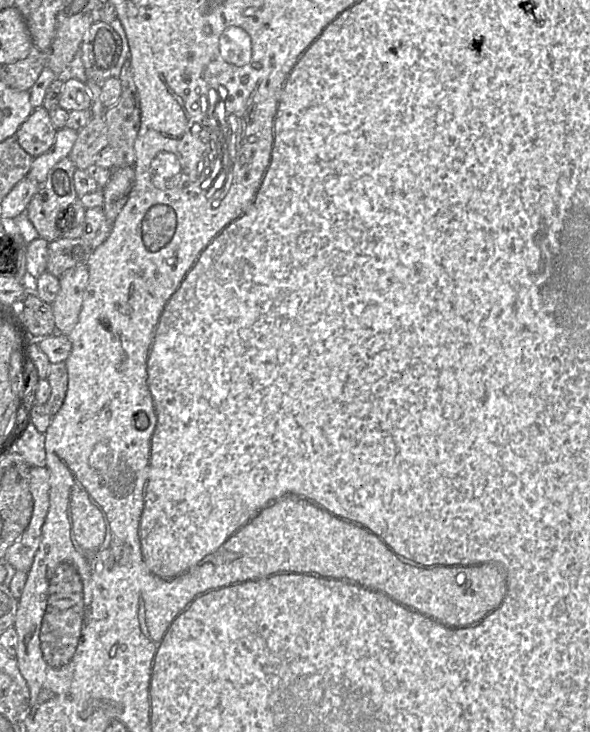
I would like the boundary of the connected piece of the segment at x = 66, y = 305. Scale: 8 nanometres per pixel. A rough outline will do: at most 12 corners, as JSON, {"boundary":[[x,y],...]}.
{"boundary":[[87,266],[59,277],[52,303],[56,332],[78,322],[88,284]]}

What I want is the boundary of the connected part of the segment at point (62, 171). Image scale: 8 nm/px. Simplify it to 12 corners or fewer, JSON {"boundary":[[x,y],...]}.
{"boundary":[[70,157],[50,170],[25,214],[49,243],[62,237],[77,167]]}

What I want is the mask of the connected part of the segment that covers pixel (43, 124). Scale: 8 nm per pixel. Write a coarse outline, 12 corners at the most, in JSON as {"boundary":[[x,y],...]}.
{"boundary":[[35,108],[15,137],[35,158],[52,147],[57,131],[49,111]]}

